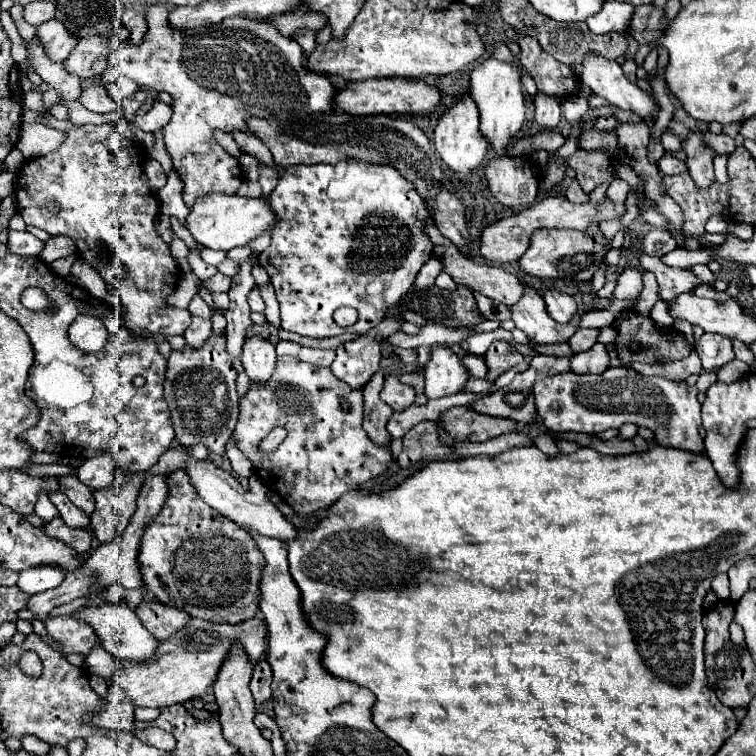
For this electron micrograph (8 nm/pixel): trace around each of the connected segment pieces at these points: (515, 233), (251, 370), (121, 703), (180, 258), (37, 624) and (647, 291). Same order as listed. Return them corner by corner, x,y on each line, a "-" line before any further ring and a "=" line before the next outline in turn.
547,196
543,200
533,202
533,206
521,210
519,214
513,214
509,218
497,220
493,224
489,224
483,234
481,234
481,248
479,254
491,262
491,264
513,264
527,248
529,248
529,240
531,234
539,228
575,228
575,230
585,230
585,226
589,226
591,222
601,222
601,220
609,220
609,218
619,218
615,212
615,204
605,198
599,204
571,204
567,198
563,196
=
259,334
245,338
243,368
251,380
267,382
275,370
275,358
275,346
269,340
261,338
=
255,616
239,624
213,624
209,620
191,618
187,626
179,630
179,634
173,634
173,638
159,642
153,658
147,658
145,662
119,662
119,668
111,678
109,696
105,698
103,708
99,712
93,712
89,722
99,730
129,732
135,730
133,710
137,706
165,708
203,696
217,678
217,672
231,644
237,640
249,654
249,660
255,664
267,648
267,626
263,618
=
175,236
173,242
171,242
171,254
173,254
175,262
179,264
179,268
181,268
183,272
191,272
191,266
189,266
189,262
187,262
189,250
187,250
187,246
183,244
183,240
179,240
177,236
=
33,620
33,632
43,640
43,642
47,642
53,650
57,650
57,652
61,652
61,648
59,648
59,644
57,642
53,642
53,638
49,638
47,634
45,634
45,624
43,624
43,620
=
643,272
643,282
645,282
645,288
643,288
641,296
639,296
639,302
635,304
635,312
641,314
641,316
649,316
651,306
659,300
657,280
653,278
653,272

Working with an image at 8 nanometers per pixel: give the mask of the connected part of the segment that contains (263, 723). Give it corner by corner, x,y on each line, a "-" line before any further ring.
265,712
255,716
255,726
257,728
269,728
269,730
273,730
273,734
281,732
279,726
275,724
275,720

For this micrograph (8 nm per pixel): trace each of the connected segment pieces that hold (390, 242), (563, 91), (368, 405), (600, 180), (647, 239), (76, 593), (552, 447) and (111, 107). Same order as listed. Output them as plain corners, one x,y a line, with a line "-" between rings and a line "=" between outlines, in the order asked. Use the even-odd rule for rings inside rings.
351,158
337,162
335,166
329,164
313,164
313,166
287,166
279,172
279,182
275,186
275,190
269,194
269,204
273,208
273,212
277,216
281,216
281,222
277,222
277,226
273,228
273,240
269,244
269,248
265,252
261,252
257,256
257,262
267,270
271,284
275,288
275,296
279,302
279,316
281,316
281,330
299,334
299,336
311,336
311,338
329,338
329,336
337,336
341,334
341,326
337,326
333,322
333,312
339,306
351,306
359,312
359,320
357,324
349,326
349,328
373,328
377,326
383,316
385,310
389,306
395,306
401,296
413,286
417,272
421,270
421,266
429,260
431,256
431,238
425,234
425,226
433,224
433,218
425,206
425,200
417,194
415,186
401,178
401,174
397,174
397,170
393,166
385,166
385,164
369,164
369,162
353,162
=
521,36
517,44
521,48
517,58
535,80
541,94
549,94
549,96
561,94
565,98
577,94
579,78
569,66
561,64
551,54
547,54
541,48
541,44
531,36
=
379,370
365,386
363,386
363,396
365,396
365,420
363,420
363,428
367,432
367,436
379,444
379,446
389,446
391,436
385,430
387,420
391,418
393,410
379,400
379,392
381,386
387,378
385,370
=
579,148
571,158
567,158
567,164
571,170
575,170
575,176
585,194
617,178
617,174
613,174
615,168
613,158
607,152
599,152
599,150
587,152
=
651,230
641,238
641,250
649,256
665,256
671,248
675,248
675,240
667,234
667,230
=
123,530
113,538
113,542
105,542
101,544
95,552
91,552
91,556
85,560
85,564
73,572
67,572
65,576
65,582
59,586
59,588
53,588
53,590
47,590
47,592
41,592
41,594
33,594
27,602
27,608
37,616
37,618
47,618
47,614
55,608
55,606
61,606
61,604
69,604
73,602
75,598
83,598
91,592
93,586
111,586
115,580
117,580
117,560
119,560
119,554
121,554
121,536
123,536
=
541,433
534,440
534,446
539,448
543,453
549,456
557,456
560,452
557,448
556,441
548,434
=
91,84
91,86
83,88
79,102
81,102
87,110
99,112
99,114
119,110
117,104
109,98
109,92
105,90
105,86
99,86
99,84

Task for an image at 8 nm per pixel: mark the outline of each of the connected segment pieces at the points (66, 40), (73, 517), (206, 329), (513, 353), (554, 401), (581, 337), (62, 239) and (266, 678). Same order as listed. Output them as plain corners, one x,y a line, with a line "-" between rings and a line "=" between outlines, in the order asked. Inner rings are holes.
51,18
49,22
41,24
37,28
37,36
41,36
41,44
45,44
45,48
49,50
47,54
53,60
65,60
71,50
77,46
77,38
73,38
73,34
69,34
69,30
65,30
65,26
61,22
57,22
55,18
=
61,490
51,492
49,498
55,504
55,508
59,510
59,516
65,520
67,526
77,526
77,528
87,528
89,526
87,514
83,514
83,510
79,510
77,506
73,506
73,502
=
191,316
191,324
189,324
189,330
185,330
185,340
189,342
189,346
193,348
201,348
207,338
211,334
211,320
209,318
197,318
197,316
=
495,340
489,350
485,352
485,364
487,364
487,382
493,382
499,374
509,370
511,366
523,362
523,356
505,340
=
607,368
601,374
555,374
539,380
533,386
535,394
535,406
537,414
541,416
547,430
553,432
585,432
585,434
597,434
607,428
621,428
625,422
649,428
655,434
655,444
687,450
693,454
705,454
705,442
699,436
701,426
701,404
697,400
699,390
695,386
689,386
687,382
671,382
661,376
643,376
635,370
627,368
=
579,328
579,330
569,338
571,350
573,350
575,354
589,350
589,348
597,342
597,334
599,334
599,330
595,330
595,328
=
53,236
47,244
45,244
45,250
41,252
41,258
51,264
59,258
67,258
67,256
73,256
77,252
75,248
75,242
67,236
=
259,662
253,668
253,678
251,678
251,692
257,704
265,704
271,700
271,666
267,662

